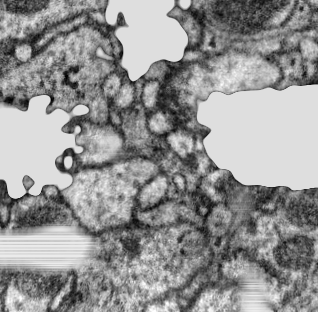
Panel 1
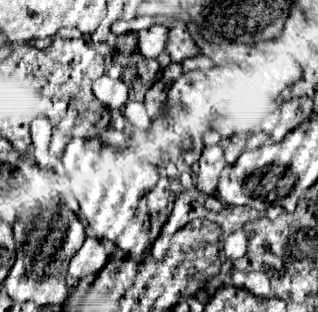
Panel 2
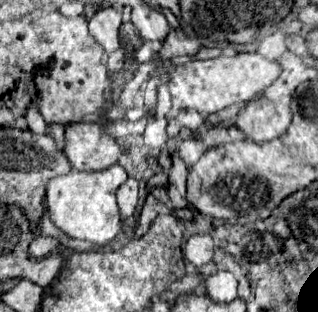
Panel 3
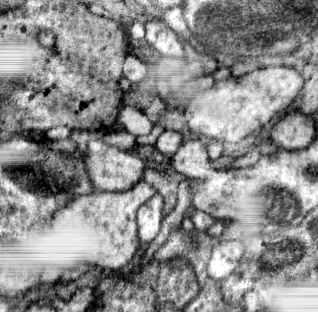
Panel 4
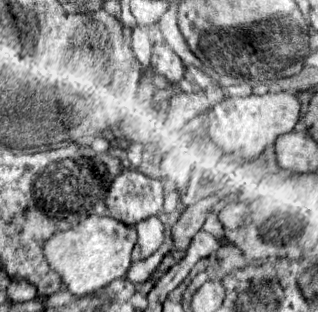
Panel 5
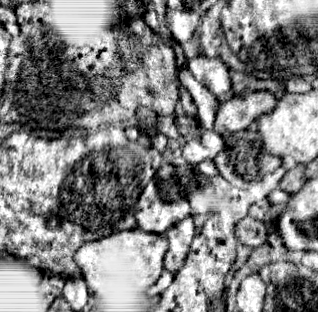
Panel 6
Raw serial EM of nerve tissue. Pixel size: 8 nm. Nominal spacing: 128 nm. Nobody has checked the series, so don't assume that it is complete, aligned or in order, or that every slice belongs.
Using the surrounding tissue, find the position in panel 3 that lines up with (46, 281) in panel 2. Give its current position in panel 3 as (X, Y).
(9, 264)

